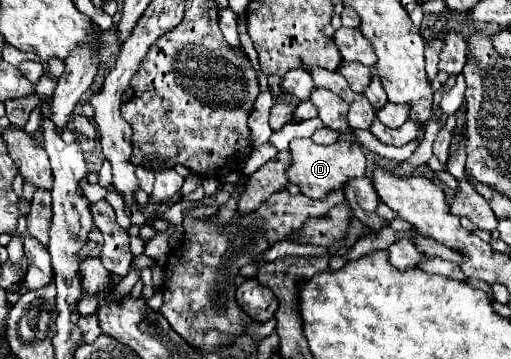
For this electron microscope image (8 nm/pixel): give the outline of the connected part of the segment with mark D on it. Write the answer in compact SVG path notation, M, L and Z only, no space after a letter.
M296 138L290 144L292 150L292 166L288 168L288 178L292 184L300 188L302 194L310 196L312 200L324 200L330 192L342 190L344 184L352 178L360 178L366 174L366 156L362 146L352 140L340 140L332 146L322 146L312 142L310 138Z

